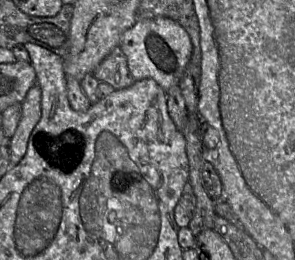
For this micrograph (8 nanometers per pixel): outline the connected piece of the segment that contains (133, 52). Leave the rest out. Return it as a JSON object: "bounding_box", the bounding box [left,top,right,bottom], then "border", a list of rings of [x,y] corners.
{"bounding_box":[120,17,193,91],"border":[[[167,17],[139,19],[124,32],[120,47],[127,57],[129,70],[136,81],[151,78],[166,91],[179,85],[193,50],[187,31]]]}

